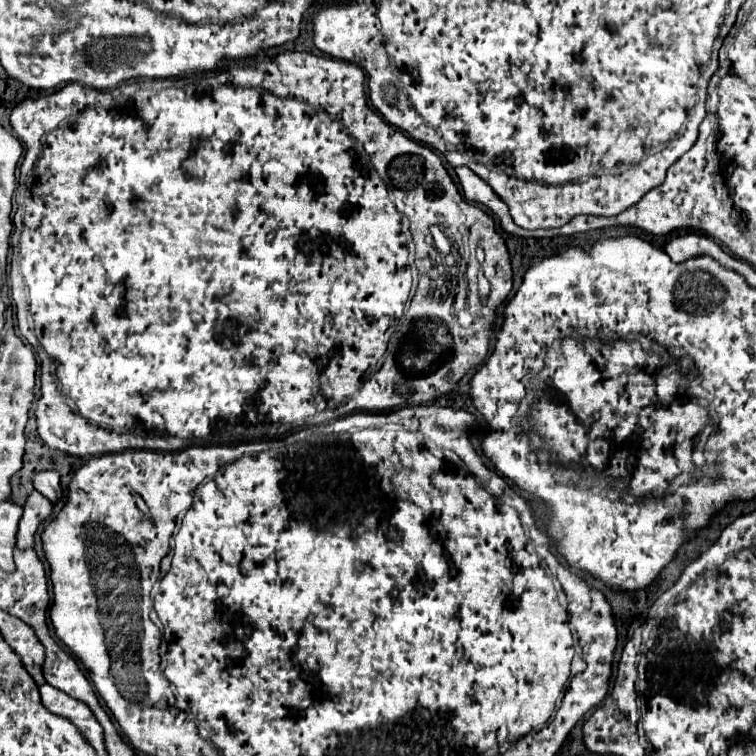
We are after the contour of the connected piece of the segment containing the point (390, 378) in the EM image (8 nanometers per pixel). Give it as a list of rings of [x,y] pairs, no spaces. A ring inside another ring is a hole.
[[[287,51],[287,53],[281,53],[281,55],[277,55],[277,57],[275,57],[275,59],[267,59],[267,57],[265,57],[265,59],[263,59],[263,61],[259,61],[259,63],[257,63],[257,67],[231,67],[231,69],[225,69],[225,71],[221,71],[221,73],[211,73],[211,75],[201,75],[201,77],[199,77],[199,75],[195,75],[195,77],[189,77],[189,79],[187,79],[187,77],[183,77],[183,79],[173,79],[173,81],[171,81],[171,79],[165,79],[165,81],[161,81],[161,83],[157,83],[157,81],[133,81],[133,83],[125,83],[125,85],[119,85],[119,89],[115,89],[115,91],[95,91],[95,89],[89,89],[89,87],[83,87],[83,85],[79,85],[79,83],[69,83],[69,85],[65,85],[65,87],[61,87],[61,89],[59,89],[59,91],[55,91],[55,93],[51,93],[51,95],[47,95],[47,97],[39,97],[39,99],[23,99],[23,101],[21,101],[21,103],[19,103],[19,105],[17,105],[17,107],[15,107],[15,109],[13,109],[13,111],[11,111],[11,127],[13,127],[13,131],[15,131],[15,135],[17,135],[17,137],[19,137],[19,139],[21,139],[21,141],[23,141],[23,143],[25,143],[25,157],[23,157],[23,163],[21,163],[21,169],[23,169],[23,171],[21,171],[21,173],[25,173],[25,159],[33,159],[33,169],[31,169],[31,177],[19,177],[19,185],[17,185],[17,189],[15,189],[15,201],[17,201],[17,213],[15,213],[15,235],[13,235],[13,239],[15,239],[15,251],[13,251],[13,261],[11,261],[11,275],[9,275],[9,277],[11,277],[11,299],[13,299],[13,303],[15,303],[15,309],[17,309],[17,327],[19,327],[19,331],[21,331],[21,335],[23,335],[23,337],[25,337],[25,339],[27,339],[27,343],[29,343],[29,345],[31,345],[31,347],[33,347],[33,349],[35,349],[35,353],[37,353],[37,357],[39,357],[39,361],[41,361],[41,399],[39,399],[39,401],[37,401],[37,409],[35,409],[35,415],[37,415],[37,429],[39,429],[39,435],[41,435],[41,439],[43,439],[43,441],[45,441],[45,445],[49,445],[49,447],[51,447],[51,449],[59,449],[59,451],[63,451],[63,453],[67,453],[67,455],[75,455],[75,457],[85,457],[85,455],[99,455],[99,453],[117,453],[117,451],[127,451],[127,449],[159,449],[159,451],[171,451],[171,449],[173,449],[173,439],[177,439],[177,441],[181,441],[181,443],[183,443],[183,445],[227,445],[227,443],[231,443],[231,445],[235,445],[235,443],[245,443],[245,441],[249,441],[249,439],[255,439],[255,435],[257,435],[257,433],[263,433],[263,431],[265,431],[265,425],[269,425],[269,423],[271,423],[271,425],[291,425],[291,427],[295,427],[295,425],[297,425],[297,427],[299,427],[299,425],[303,425],[303,421],[307,421],[307,419],[309,419],[309,417],[311,417],[311,421],[309,421],[309,423],[327,423],[327,421],[333,421],[333,419],[335,419],[335,417],[343,417],[343,415],[349,415],[349,413],[351,413],[351,411],[383,411],[383,409],[397,409],[397,407],[411,407],[411,405],[421,405],[421,403],[427,403],[427,401],[433,401],[433,399],[437,399],[437,397],[441,397],[441,395],[443,395],[443,393],[449,393],[449,391],[451,391],[451,389],[455,389],[455,385],[457,385],[457,383],[459,383],[459,381],[461,381],[461,379],[463,379],[463,377],[465,377],[465,375],[467,375],[467,371],[469,371],[469,369],[473,369],[473,367],[477,367],[477,365],[479,365],[479,363],[481,363],[481,361],[483,361],[483,359],[485,359],[485,357],[487,357],[487,353],[489,353],[489,343],[491,343],[491,339],[493,339],[493,337],[495,337],[495,319],[497,319],[497,307],[499,307],[499,305],[501,305],[501,303],[503,303],[503,301],[505,301],[505,297],[507,297],[507,295],[509,295],[509,291],[511,291],[511,287],[513,287],[513,269],[511,269],[511,259],[509,259],[509,251],[507,251],[507,247],[505,247],[505,241],[503,241],[503,237],[501,237],[501,235],[499,235],[499,233],[497,233],[497,229],[495,229],[495,221],[493,221],[493,217],[491,217],[491,215],[487,215],[487,213],[485,213],[485,211],[483,211],[483,209],[481,209],[481,207],[477,207],[477,205],[471,205],[471,203],[469,203],[469,201],[463,201],[463,197],[461,197],[461,195],[459,195],[459,191],[457,191],[457,187],[455,187],[455,183],[453,183],[453,181],[451,181],[451,177],[449,177],[449,173],[447,173],[447,171],[445,171],[445,167],[443,167],[443,163],[441,163],[441,159],[439,159],[439,157],[437,157],[437,155],[435,155],[435,153],[433,153],[433,151],[431,151],[431,149],[429,149],[429,147],[425,147],[425,145],[421,145],[421,143],[417,143],[417,141],[413,141],[413,139],[411,139],[411,137],[407,137],[407,135],[405,135],[405,133],[403,133],[403,131],[399,131],[399,129],[395,129],[395,127],[393,127],[393,125],[391,125],[391,123],[387,123],[387,121],[385,121],[385,119],[383,119],[383,117],[381,117],[381,115],[379,115],[379,113],[375,113],[375,111],[371,111],[371,107],[369,107],[369,105],[367,105],[367,97],[365,97],[365,73],[363,73],[363,69],[359,69],[359,67],[357,67],[357,65],[351,65],[351,63],[347,63],[347,61],[339,61],[339,59],[333,59],[333,57],[317,57],[317,55],[313,55],[313,53],[305,53],[305,51]],[[37,145],[43,145],[43,153],[39,153],[39,161],[37,161]],[[399,213],[403,213],[403,215],[405,215],[405,217],[407,217],[407,219],[409,219],[409,223],[411,223],[411,233],[413,233],[413,241],[415,241],[415,253],[417,253],[417,267],[419,267],[419,269],[421,269],[421,273],[423,273],[423,275],[419,275],[419,289],[417,289],[417,291],[415,291],[415,297],[413,297],[413,301],[411,301],[411,307],[409,307],[409,311],[407,311],[407,313],[405,313],[405,315],[403,315],[403,307],[405,307],[405,303],[407,303],[407,297],[409,297],[409,289],[411,289],[411,271],[409,271],[409,261],[407,261],[407,255],[409,255],[409,247],[407,247],[407,243],[405,243],[405,239],[407,239],[407,237],[405,237],[405,233],[403,233],[403,225],[401,225],[401,215],[399,215]],[[433,223],[437,223],[437,225],[439,225],[439,229],[441,229],[441,231],[443,231],[443,235],[445,235],[445,237],[447,237],[447,239],[449,239],[449,241],[451,241],[451,247],[453,247],[453,253],[461,253],[461,255],[459,255],[459,267],[457,267],[457,269],[455,269],[455,267],[453,267],[453,269],[449,269],[449,267],[445,267],[445,265],[443,265],[443,283],[437,283],[437,281],[435,281],[435,279],[437,279],[437,275],[439,275],[439,261],[437,261],[437,255],[435,255],[435,253],[439,253],[439,251],[437,251],[437,247],[435,247],[435,245],[433,245],[433,235],[431,235],[431,233],[429,233],[429,227],[431,227],[431,225],[433,225]],[[477,245],[481,245],[481,247],[483,247],[483,251],[485,251],[485,261],[483,261],[483,263],[481,263],[481,271],[483,271],[483,273],[485,273],[485,277],[487,277],[487,279],[489,279],[489,283],[491,283],[491,295],[489,295],[489,303],[487,303],[487,307],[481,307],[481,303],[479,303],[479,297],[477,297],[477,273],[475,273],[475,247],[477,247]],[[459,307],[463,307],[463,309],[465,309],[465,311],[469,311],[469,313],[471,313],[471,317],[473,317],[473,323],[471,323],[471,325],[469,325],[469,327],[467,327],[467,329],[465,329],[465,327],[463,327],[463,325],[461,325],[461,323],[459,323],[459,319],[457,319],[457,313],[459,313]],[[393,331],[395,331],[395,341],[391,341],[391,349],[387,349],[387,357],[383,357],[383,353],[385,353],[385,347],[387,347],[387,343],[389,343],[389,337],[391,337],[391,333],[393,333]]]

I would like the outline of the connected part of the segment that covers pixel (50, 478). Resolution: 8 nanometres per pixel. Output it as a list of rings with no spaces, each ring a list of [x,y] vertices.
[[[41,471],[35,475],[33,485],[43,497],[47,497],[53,505],[63,497],[63,487],[61,487],[61,475],[57,471]]]

